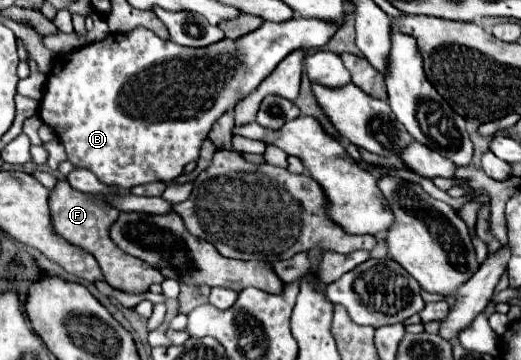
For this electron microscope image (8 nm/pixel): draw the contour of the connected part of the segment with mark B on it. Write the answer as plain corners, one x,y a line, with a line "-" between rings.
294,17
284,23
264,21
260,29
240,39
222,39
202,49
162,41
156,33
144,27
122,35
108,35
104,41
56,57
40,101
40,119
50,125
64,143
68,161
92,171
106,185
132,189
152,181
170,183
182,175
190,161
198,161
200,145
208,137
212,123
234,107
236,99
240,101
244,95
252,93
292,51
324,47
338,27
338,23
324,23
324,19
306,17

